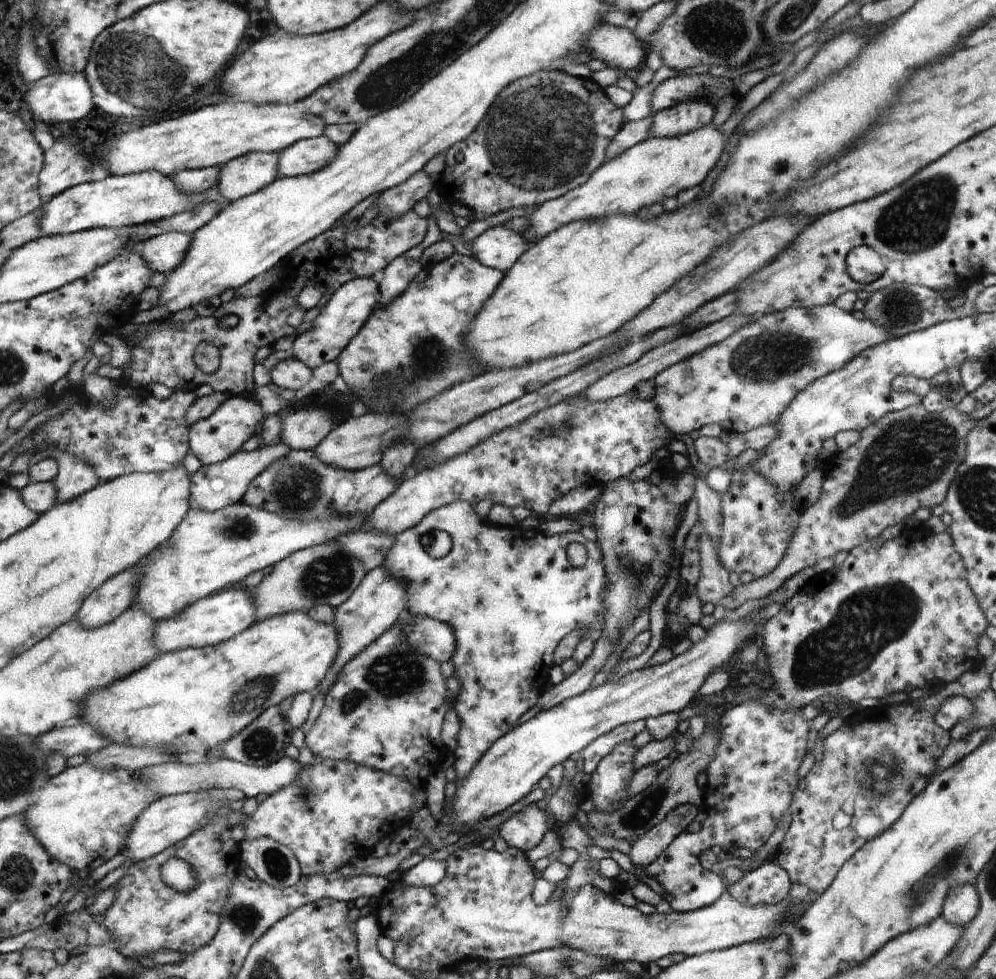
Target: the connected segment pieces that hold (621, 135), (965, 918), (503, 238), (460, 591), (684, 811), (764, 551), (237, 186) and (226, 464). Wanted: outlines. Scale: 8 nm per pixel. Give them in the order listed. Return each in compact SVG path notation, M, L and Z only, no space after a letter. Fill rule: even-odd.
M650 114L646 118L637 121L626 121L625 126L609 144L605 162L617 159L631 146L646 140L651 135L653 116L654 114Z
M964 883L946 893L941 916L950 924L964 928L979 909L979 896L972 883Z
M496 226L480 233L471 243L472 255L486 267L509 270L528 250L530 242L521 233Z
M458 501L447 504L445 507L438 507L434 511L430 511L428 515L422 519L416 527L409 528L408 531L401 532L395 536L394 542L390 547L390 550L384 557L382 566L385 568L389 576L394 581L399 581L399 584L405 592L405 605L406 609L410 613L413 613L416 617L430 617L437 621L442 621L444 624L449 624L454 628L454 634L457 638L457 648L454 652L454 656L448 662L453 664L454 677L458 678L460 682L460 691L456 694L455 702L452 708L456 711L459 718L460 729L457 735L457 748L454 751L455 761L453 768L457 774L457 780L464 783L466 778L470 776L473 768L477 766L478 762L482 760L486 755L489 748L497 742L498 739L506 735L513 730L516 720L522 716L525 712L528 712L530 708L535 706L538 699L541 698L542 690L548 682L548 674L550 674L550 668L555 666L553 661L552 652L558 642L564 638L567 634L570 634L573 630L582 627L592 627L595 632L600 632L604 628L604 600L606 592L608 591L608 576L605 569L604 553L601 551L601 547L598 543L586 539L581 531L575 533L562 533L557 535L548 535L540 530L523 529L520 524L516 524L511 527L502 527L501 525L495 525L488 519L482 519L478 517L474 506L469 501ZM434 530L443 530L452 539L452 549L449 554L444 558L436 559L430 557L428 552L424 551L424 547L420 544L420 537L422 534L428 534L428 532L434 532ZM571 542L580 542L584 544L587 550L587 560L583 567L574 568L568 561L568 554L566 550Z
M691 804L680 805L671 810L662 822L653 826L646 834L632 842L629 859L633 866L647 867L678 835L687 829L699 813L700 809Z
M751 466L731 472L729 489L721 494L723 521L717 549L719 561L728 572L750 572L757 579L778 566L799 523L800 511L794 508L792 492L779 493Z
M253 152L220 167L214 190L218 197L235 201L268 187L280 178L277 152Z
M282 441L270 447L262 447L255 451L240 451L224 459L221 463L202 465L193 474L192 482L192 508L203 511L214 512L228 507L234 503L240 503L247 494L254 479L270 466L276 459L288 455L290 448Z

